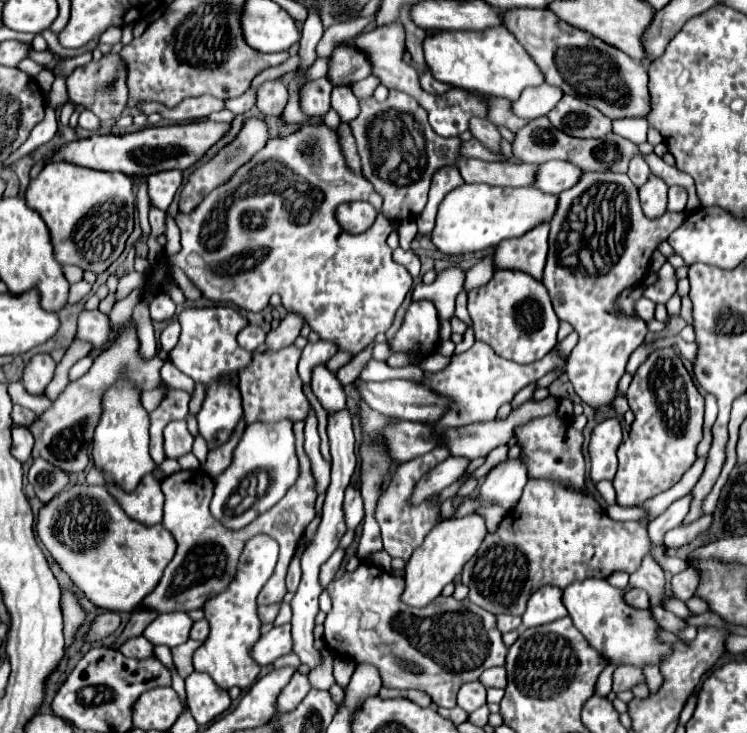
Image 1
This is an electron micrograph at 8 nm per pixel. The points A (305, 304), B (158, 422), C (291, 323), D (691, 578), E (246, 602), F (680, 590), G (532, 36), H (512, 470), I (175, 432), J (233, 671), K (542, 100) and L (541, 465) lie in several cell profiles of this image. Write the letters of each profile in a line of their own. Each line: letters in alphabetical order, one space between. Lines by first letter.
A
B
C
D F
E J
G
H
I
K
L

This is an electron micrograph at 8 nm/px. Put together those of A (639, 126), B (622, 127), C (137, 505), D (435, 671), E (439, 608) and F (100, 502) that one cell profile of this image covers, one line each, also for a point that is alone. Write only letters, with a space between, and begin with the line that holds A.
A B
C
D E
F

